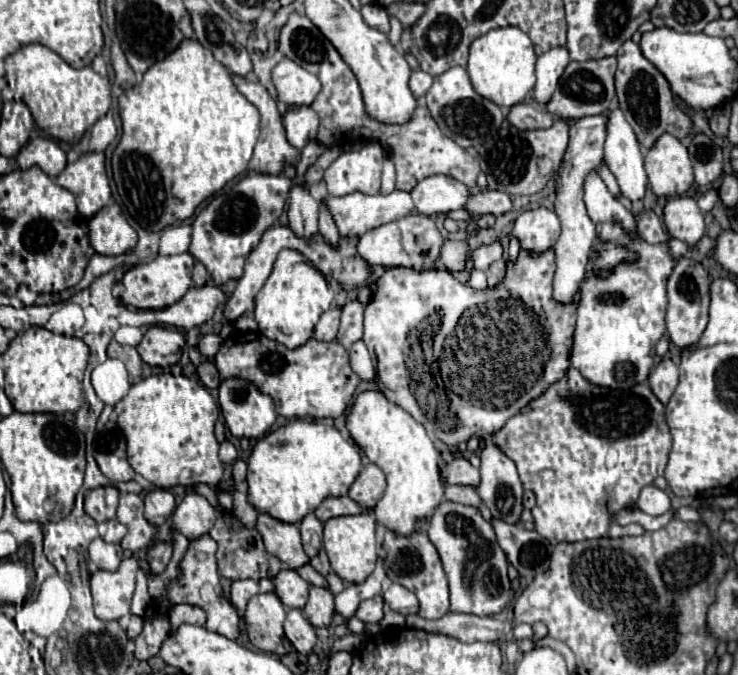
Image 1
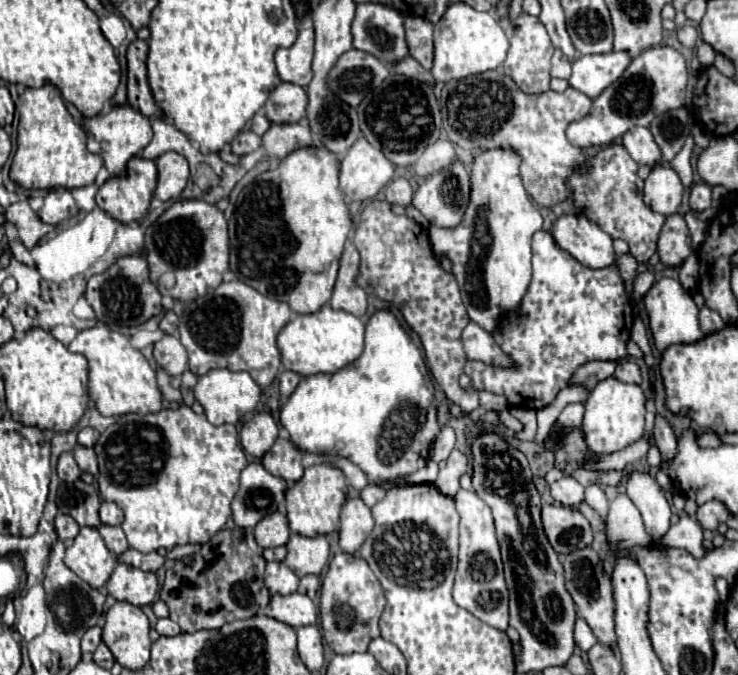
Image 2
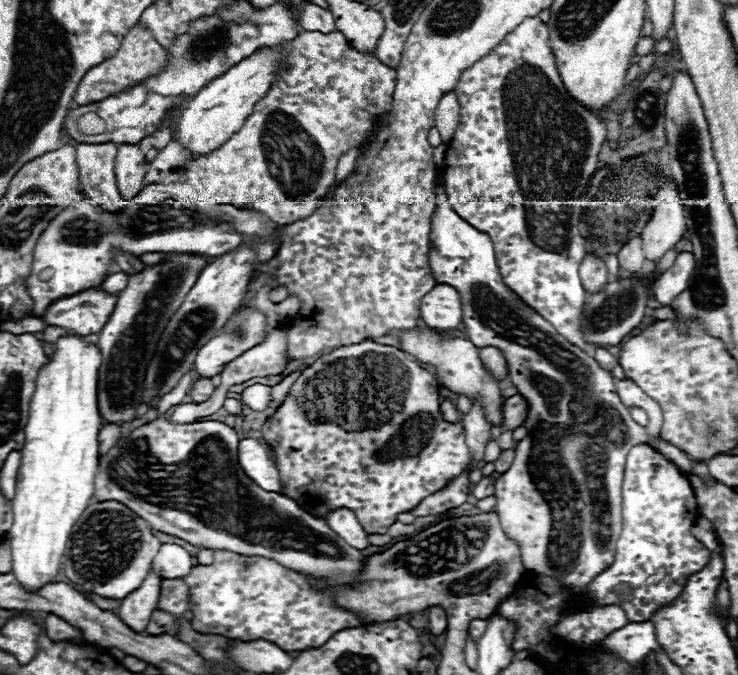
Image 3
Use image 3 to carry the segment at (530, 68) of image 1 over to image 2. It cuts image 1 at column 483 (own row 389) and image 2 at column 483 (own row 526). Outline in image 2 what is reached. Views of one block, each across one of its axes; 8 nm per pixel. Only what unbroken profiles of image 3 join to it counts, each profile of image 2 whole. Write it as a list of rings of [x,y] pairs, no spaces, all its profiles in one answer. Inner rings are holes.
[[[464,2],[452,4],[434,26],[434,68],[436,82],[450,82],[498,68],[506,60],[508,40],[500,22],[490,12],[478,12]]]

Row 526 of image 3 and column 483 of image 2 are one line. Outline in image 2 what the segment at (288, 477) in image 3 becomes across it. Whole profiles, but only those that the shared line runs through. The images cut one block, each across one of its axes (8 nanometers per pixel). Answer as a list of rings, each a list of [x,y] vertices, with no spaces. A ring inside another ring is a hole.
[[[538,230],[532,238],[530,288],[520,308],[510,312],[506,320],[504,352],[518,362],[518,368],[502,370],[470,360],[466,374],[472,378],[470,390],[504,394],[508,404],[516,408],[544,408],[566,386],[574,370],[588,360],[616,362],[628,356],[626,344],[632,330],[632,304],[618,268],[614,264],[602,270],[582,266],[544,230]]]

